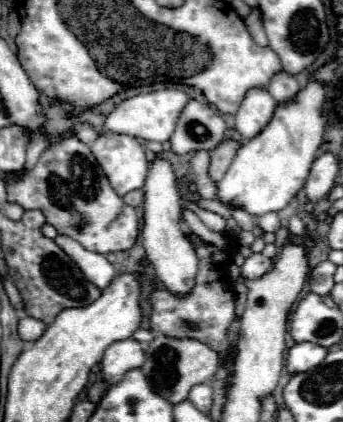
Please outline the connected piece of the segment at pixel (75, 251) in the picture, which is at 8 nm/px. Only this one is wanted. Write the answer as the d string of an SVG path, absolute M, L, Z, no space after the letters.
M57 236L55 242L65 250L65 254L69 254L69 258L73 258L73 262L77 262L85 278L89 278L89 282L93 282L99 290L105 290L117 276L117 270L103 254L85 250L79 242L69 236Z

